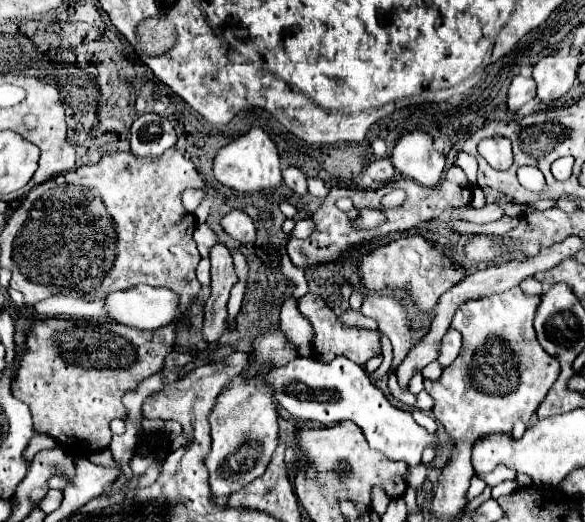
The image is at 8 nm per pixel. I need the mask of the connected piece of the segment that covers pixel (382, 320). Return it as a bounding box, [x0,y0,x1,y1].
[361,297,413,369]

